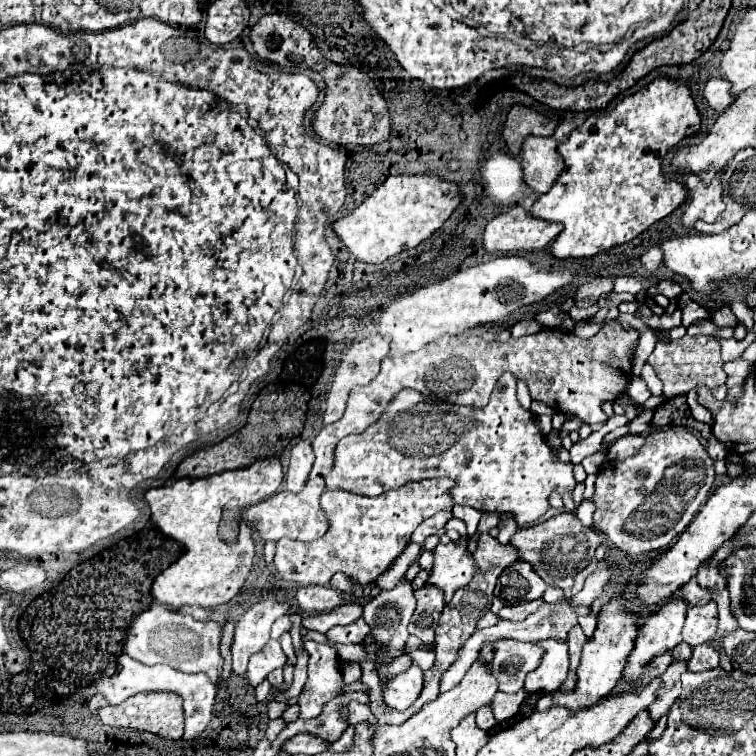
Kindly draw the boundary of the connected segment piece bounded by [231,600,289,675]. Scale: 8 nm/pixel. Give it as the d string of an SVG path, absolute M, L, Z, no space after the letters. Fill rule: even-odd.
M265 600L243 614L242 619L236 623L231 647L232 671L235 674L245 674L249 658L269 642L271 624L287 612L287 602Z

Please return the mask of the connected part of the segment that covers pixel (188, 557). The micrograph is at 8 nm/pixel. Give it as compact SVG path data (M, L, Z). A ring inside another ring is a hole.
M277 458L257 460L255 464L231 472L221 472L207 478L181 478L169 486L151 488L145 492L145 502L151 508L151 522L159 526L163 534L183 544L183 554L167 568L151 586L155 602L169 604L173 608L201 606L215 608L235 598L245 584L253 566L253 540L237 538L235 544L225 544L217 536L217 526L225 506L237 506L239 510L249 508L277 492L281 486L283 472Z

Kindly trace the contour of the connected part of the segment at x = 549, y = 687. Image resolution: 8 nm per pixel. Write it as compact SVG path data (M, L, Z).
M545 640L539 644L545 654L541 658L541 664L527 674L525 680L525 692L531 694L553 694L557 692L569 672L569 656L567 656L567 644Z

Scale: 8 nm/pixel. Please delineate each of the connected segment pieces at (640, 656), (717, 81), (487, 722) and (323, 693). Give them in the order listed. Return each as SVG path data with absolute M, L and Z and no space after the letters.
M669 598L651 616L647 616L647 622L639 628L635 648L623 670L625 682L637 682L643 664L681 642L681 628L687 610L689 606L683 598Z
M711 78L711 80L705 82L703 96L713 110L723 112L733 102L733 96L731 96L729 88L731 88L731 84L727 84L725 78Z
M485 706L485 708L481 708L477 712L477 726L481 730L491 730L495 724L497 724L497 720L495 720L495 716L493 716L493 712L491 712L489 706Z
M313 640L305 642L305 650L309 652L309 678L299 696L301 718L309 720L321 714L325 702L335 698L343 688L343 678L337 666L337 652L327 644L319 644Z

